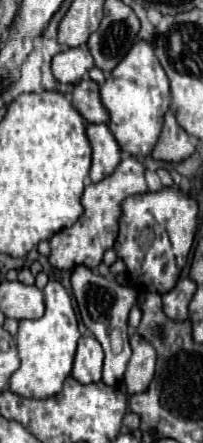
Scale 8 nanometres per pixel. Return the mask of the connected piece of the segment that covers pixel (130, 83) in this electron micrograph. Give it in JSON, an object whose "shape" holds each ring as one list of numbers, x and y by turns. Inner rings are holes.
{"shape":[[147,41,133,45,123,61,111,71,107,81,101,85,101,103,109,113,107,125,121,151,133,157,149,155,159,139,163,115,169,109,169,79]]}

